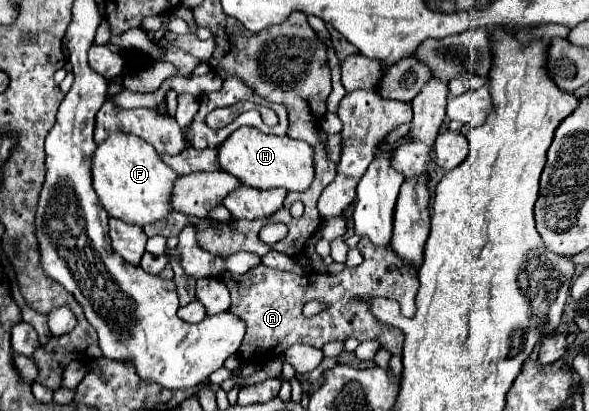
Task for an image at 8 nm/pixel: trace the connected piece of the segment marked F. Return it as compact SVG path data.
M113 134L101 142L93 156L93 188L109 216L129 224L147 226L173 212L171 194L179 174L165 166L157 150L133 134Z

